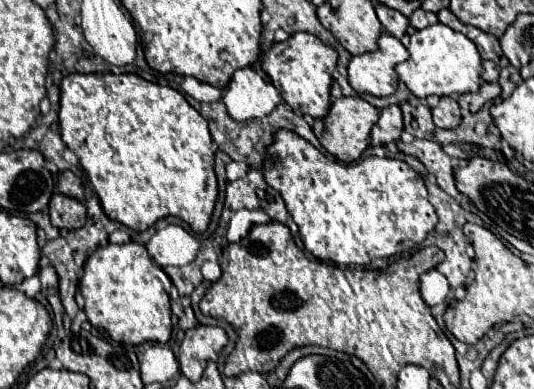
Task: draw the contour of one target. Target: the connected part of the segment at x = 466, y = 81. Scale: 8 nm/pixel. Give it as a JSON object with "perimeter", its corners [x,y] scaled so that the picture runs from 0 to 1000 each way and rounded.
{"perimeter":[[[816,59],[809,69],[787,75],[772,90],[772,105],[764,116],[768,152],[742,167],[742,188],[749,208],[760,213],[760,224],[779,249],[801,249],[801,244],[846,244],[846,239],[880,239],[899,229],[899,183],[903,183],[903,152],[891,126],[891,116],[865,85],[843,75],[831,59]]]}

